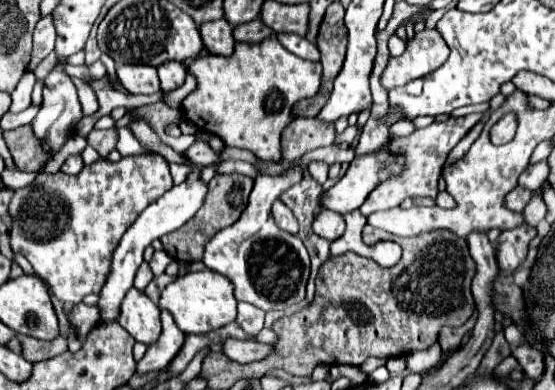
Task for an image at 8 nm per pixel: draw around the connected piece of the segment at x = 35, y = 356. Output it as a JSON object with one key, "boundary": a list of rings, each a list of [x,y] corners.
{"boundary":[[[16,334],[16,338],[20,340],[22,344],[22,356],[28,360],[28,362],[40,362],[40,360],[46,360],[46,358],[52,358],[56,354],[62,354],[66,352],[66,338],[58,336],[50,342],[42,342],[42,340],[36,340],[36,338],[24,338],[22,334]]]}

